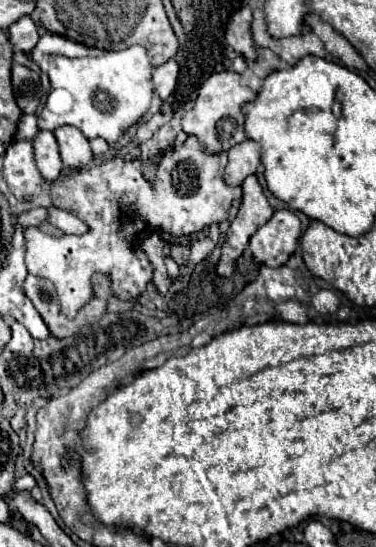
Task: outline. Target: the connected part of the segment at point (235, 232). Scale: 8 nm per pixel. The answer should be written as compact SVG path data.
M247 176L247 180L243 182L241 208L229 226L221 260L227 264L237 260L243 254L243 250L249 246L249 240L255 234L255 230L263 226L271 216L273 216L273 208L269 206L257 182L257 176Z

